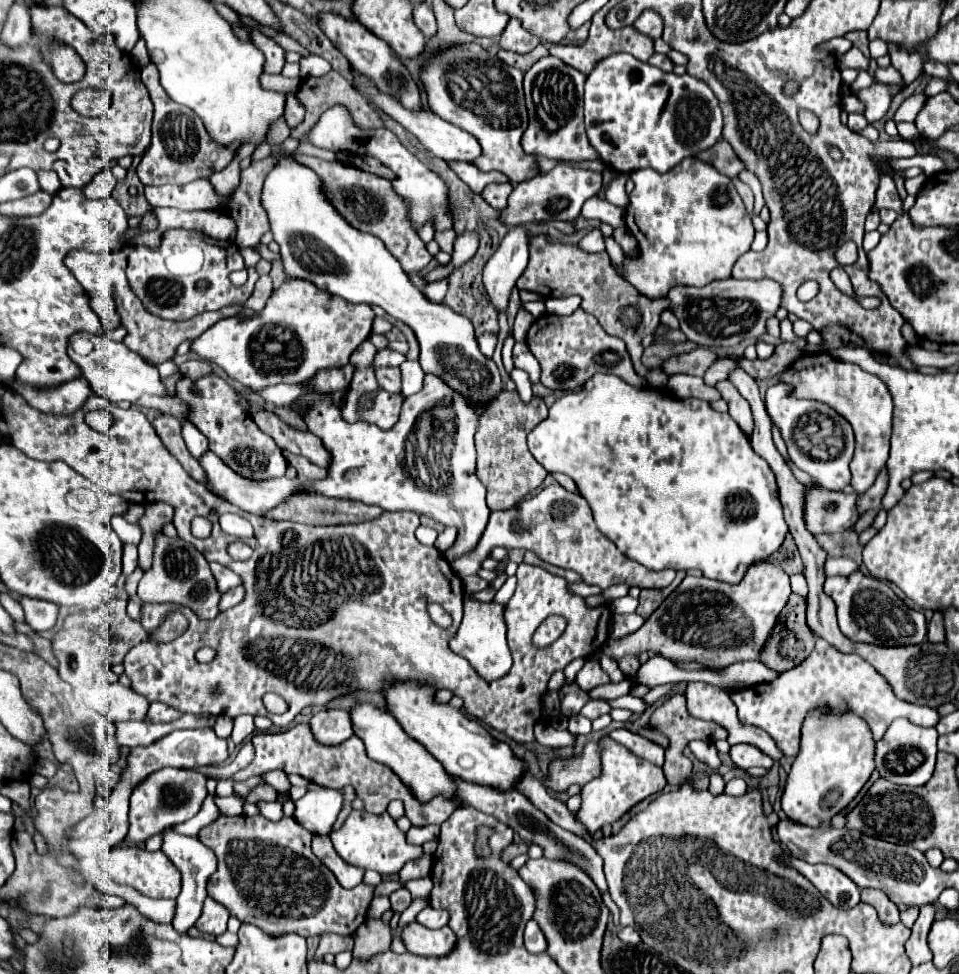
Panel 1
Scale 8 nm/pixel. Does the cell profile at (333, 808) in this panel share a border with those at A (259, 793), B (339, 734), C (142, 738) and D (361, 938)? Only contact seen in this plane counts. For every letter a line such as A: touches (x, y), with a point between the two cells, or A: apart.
A: apart
B: apart
C: apart
D: apart

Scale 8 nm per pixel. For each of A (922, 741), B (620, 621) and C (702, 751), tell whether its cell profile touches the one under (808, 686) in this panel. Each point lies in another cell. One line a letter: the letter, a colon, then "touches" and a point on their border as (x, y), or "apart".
A: touches (909, 721)
B: apart
C: apart

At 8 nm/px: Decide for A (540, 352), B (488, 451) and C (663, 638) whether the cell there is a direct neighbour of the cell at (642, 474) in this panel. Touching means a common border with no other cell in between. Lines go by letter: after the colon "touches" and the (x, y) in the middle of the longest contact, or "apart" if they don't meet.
A: touches (605, 373)
B: touches (529, 448)
C: touches (734, 583)

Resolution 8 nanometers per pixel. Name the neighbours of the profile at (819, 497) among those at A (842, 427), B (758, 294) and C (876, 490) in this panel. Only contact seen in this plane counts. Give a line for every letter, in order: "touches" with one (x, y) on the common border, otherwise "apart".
A: touches (829, 489)
B: apart
C: touches (856, 505)

